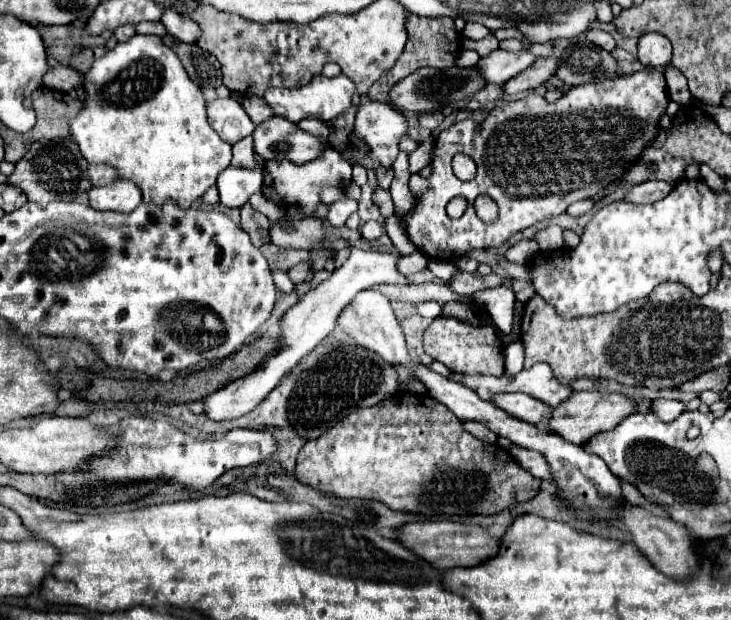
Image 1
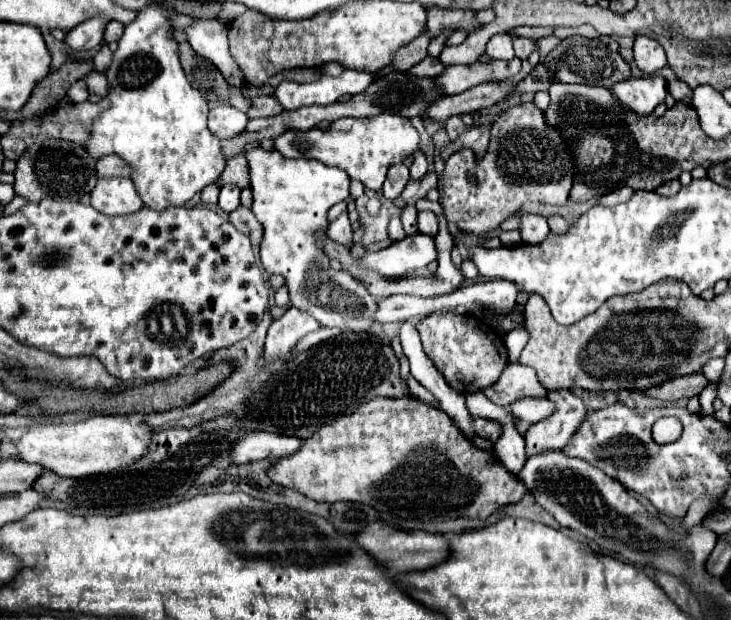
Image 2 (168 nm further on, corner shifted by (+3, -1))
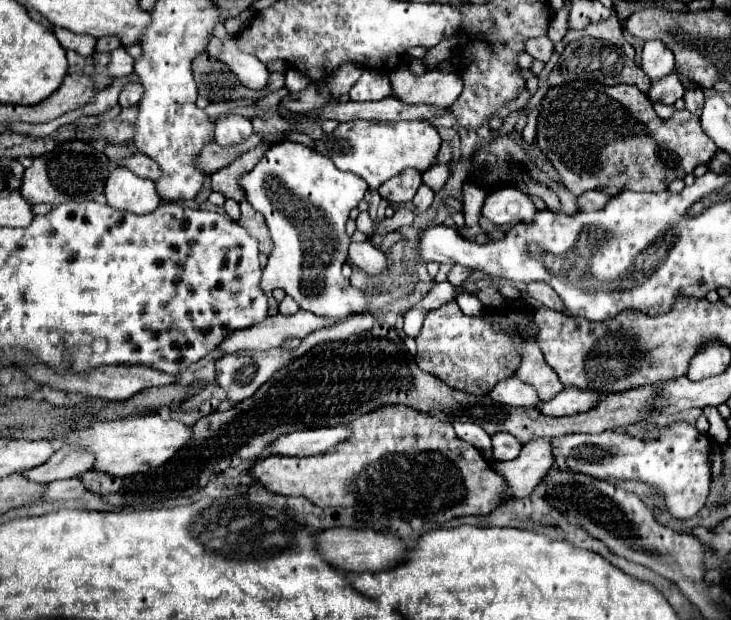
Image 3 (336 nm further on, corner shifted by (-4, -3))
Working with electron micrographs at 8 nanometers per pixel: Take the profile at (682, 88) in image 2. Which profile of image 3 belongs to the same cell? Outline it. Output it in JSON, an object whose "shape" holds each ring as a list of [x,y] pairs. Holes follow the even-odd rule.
{"shape":[[[691,87],[691,89],[687,89],[685,95],[683,95],[685,107],[687,107],[691,113],[697,113],[697,115],[701,115],[703,99],[705,99],[705,95],[703,95],[703,89],[699,89],[699,87]]]}

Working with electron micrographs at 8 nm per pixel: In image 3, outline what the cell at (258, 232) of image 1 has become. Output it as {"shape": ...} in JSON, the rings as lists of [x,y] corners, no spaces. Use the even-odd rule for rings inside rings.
{"shape":[[[241,201],[241,219],[239,219],[239,225],[245,227],[259,241],[259,251],[263,255],[271,253],[273,243],[271,243],[271,237],[269,237],[269,229],[265,225],[265,219],[247,201]]]}

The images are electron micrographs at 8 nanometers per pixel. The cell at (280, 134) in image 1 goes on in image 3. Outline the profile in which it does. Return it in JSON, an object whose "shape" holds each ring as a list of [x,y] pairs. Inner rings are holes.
{"shape":[[[355,119],[339,123],[337,129],[323,139],[315,141],[315,151],[329,157],[337,169],[351,171],[367,181],[371,191],[377,191],[387,179],[401,173],[407,167],[427,171],[441,147],[441,137],[429,121],[393,121],[377,123],[367,119]]]}

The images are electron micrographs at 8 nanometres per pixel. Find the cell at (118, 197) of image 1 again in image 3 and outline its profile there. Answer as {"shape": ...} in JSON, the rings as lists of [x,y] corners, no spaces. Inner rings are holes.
{"shape":[[[115,167],[111,171],[105,183],[105,197],[109,207],[135,215],[151,213],[161,203],[153,181],[135,177],[131,171],[121,167]]]}

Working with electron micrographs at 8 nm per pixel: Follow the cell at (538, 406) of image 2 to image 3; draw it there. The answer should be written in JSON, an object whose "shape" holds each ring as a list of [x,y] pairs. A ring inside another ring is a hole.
{"shape":[[[567,387],[555,399],[541,403],[539,411],[547,417],[567,417],[567,415],[581,413],[585,409],[591,409],[593,405],[597,405],[597,401],[599,401],[597,393],[587,393],[581,389]]]}

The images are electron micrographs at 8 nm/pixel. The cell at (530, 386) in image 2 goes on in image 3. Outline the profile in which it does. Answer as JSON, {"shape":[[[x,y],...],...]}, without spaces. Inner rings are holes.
{"shape":[[[517,375],[499,381],[489,395],[493,401],[501,405],[511,405],[511,407],[537,407],[541,403],[533,385],[523,383]]]}

